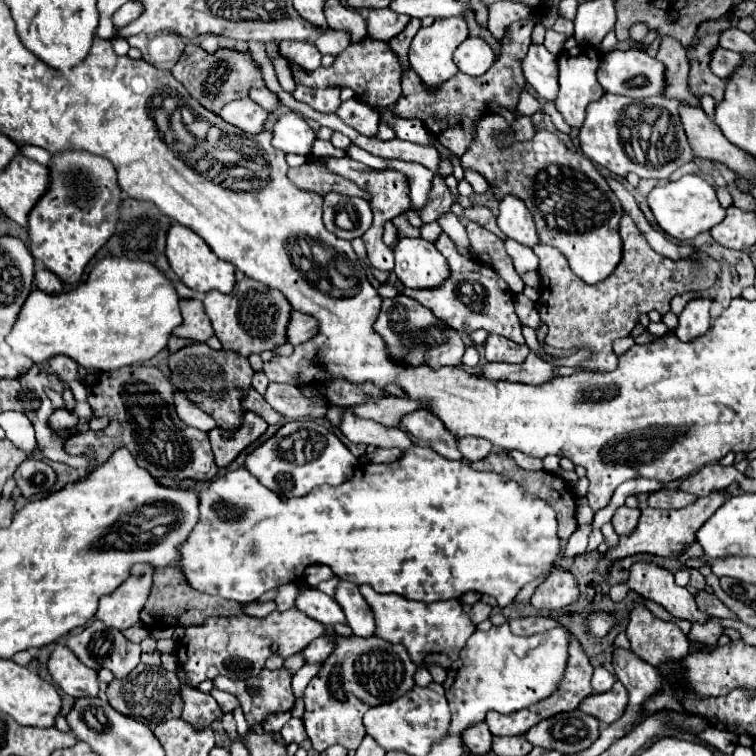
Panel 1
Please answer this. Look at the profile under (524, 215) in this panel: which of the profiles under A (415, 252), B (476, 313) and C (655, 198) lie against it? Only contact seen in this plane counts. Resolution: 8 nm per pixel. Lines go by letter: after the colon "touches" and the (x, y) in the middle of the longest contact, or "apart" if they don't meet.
A: apart
B: apart
C: apart

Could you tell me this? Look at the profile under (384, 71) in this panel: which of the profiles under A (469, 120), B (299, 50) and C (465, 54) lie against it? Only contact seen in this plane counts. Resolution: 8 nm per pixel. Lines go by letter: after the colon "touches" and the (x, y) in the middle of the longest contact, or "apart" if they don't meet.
A: touches (400, 87)
B: touches (306, 71)
C: apart

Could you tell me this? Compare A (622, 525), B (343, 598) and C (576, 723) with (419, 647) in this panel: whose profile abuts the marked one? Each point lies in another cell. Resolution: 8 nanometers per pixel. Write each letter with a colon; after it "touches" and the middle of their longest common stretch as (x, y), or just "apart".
A: apart
B: touches (369, 608)
C: apart

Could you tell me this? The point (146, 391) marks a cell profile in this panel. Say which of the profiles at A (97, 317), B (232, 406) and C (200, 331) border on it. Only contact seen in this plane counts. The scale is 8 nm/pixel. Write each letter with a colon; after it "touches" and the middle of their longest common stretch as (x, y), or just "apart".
A: touches (122, 366)
B: touches (171, 385)
C: apart

